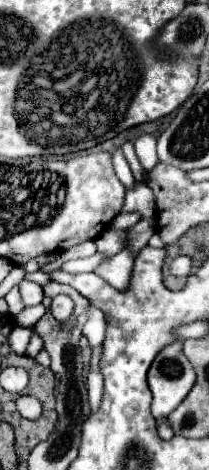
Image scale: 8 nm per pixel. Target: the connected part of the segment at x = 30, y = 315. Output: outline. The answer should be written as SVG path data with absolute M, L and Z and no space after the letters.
M36 305L36 307L26 307L24 311L20 311L16 315L16 323L18 325L36 325L40 321L40 317L44 315L44 305Z

